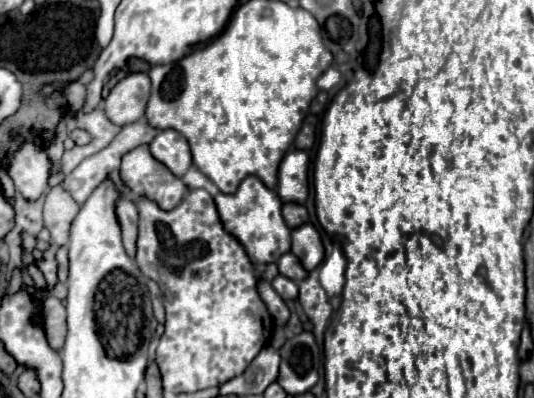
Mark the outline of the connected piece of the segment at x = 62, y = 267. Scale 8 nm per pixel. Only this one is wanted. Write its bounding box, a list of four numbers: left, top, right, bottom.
[57,246,69,282]

